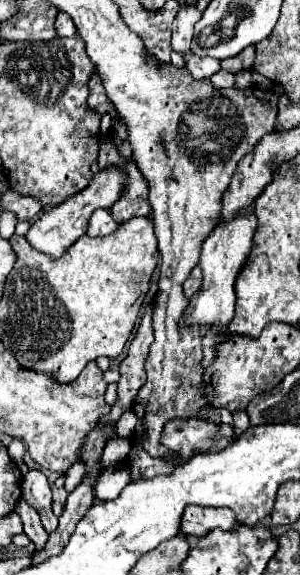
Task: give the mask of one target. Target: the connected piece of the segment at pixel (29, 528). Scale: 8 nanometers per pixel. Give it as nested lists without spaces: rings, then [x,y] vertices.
[[[20,499],[20,503],[16,505],[16,513],[20,515],[24,533],[35,544],[36,551],[43,549],[49,534],[44,529],[40,520],[40,515],[36,513],[36,509],[30,507],[24,499]]]

